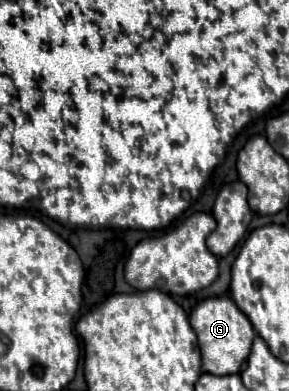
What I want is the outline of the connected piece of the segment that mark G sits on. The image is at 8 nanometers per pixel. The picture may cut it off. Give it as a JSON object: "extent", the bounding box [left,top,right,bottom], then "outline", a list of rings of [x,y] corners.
{"extent":[189,296,255,374],"outline":[[[229,296],[207,298],[191,312],[189,320],[199,340],[199,352],[203,362],[201,370],[209,374],[237,374],[251,352],[255,330],[249,318],[235,306],[235,302]]]}

